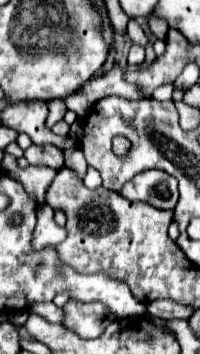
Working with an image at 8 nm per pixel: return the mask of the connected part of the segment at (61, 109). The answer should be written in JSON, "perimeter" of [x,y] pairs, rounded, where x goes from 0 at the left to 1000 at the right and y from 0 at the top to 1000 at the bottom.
{"perimeter":[[[255,282],[245,288],[245,333],[235,333],[235,362],[255,362],[275,345],[315,339],[335,305],[325,305],[325,288],[315,282]]]}

